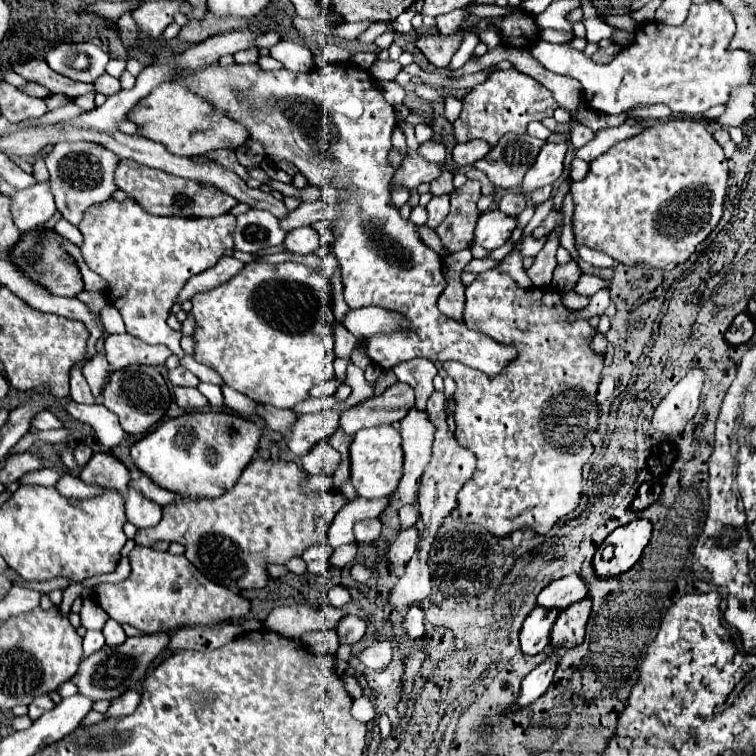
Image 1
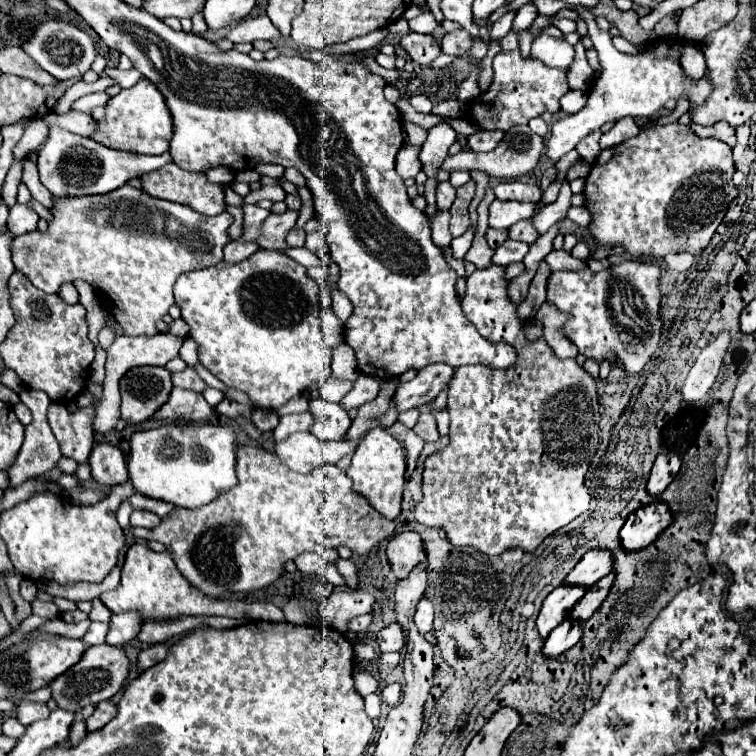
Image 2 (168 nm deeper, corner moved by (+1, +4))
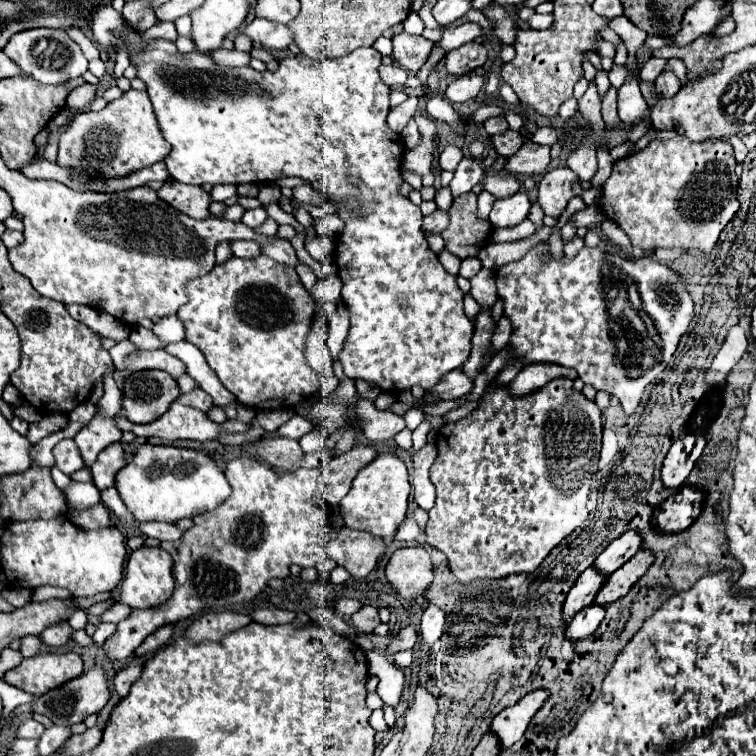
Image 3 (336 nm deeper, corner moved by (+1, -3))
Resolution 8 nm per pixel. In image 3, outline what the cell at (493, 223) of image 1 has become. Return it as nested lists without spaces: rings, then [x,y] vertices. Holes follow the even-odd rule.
[[[516,192],[508,198],[496,200],[490,212],[490,222],[494,228],[508,228],[520,224],[530,210],[530,196],[526,192]]]

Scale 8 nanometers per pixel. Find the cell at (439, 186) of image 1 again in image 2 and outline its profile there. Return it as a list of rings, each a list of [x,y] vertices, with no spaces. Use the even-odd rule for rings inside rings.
[[[440,181],[438,189],[436,189],[436,205],[438,205],[438,209],[450,209],[450,205],[454,201],[454,195],[456,195],[456,189],[452,187],[452,183],[450,181]]]

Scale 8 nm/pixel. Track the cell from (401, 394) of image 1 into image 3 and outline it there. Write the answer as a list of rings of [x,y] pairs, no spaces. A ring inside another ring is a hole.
[[[456,368],[456,372],[448,372],[432,392],[436,392],[442,400],[456,400],[470,394],[472,386],[474,382],[462,372],[462,368]]]

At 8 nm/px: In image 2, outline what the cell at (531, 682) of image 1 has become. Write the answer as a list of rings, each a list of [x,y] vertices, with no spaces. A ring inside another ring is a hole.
[[[568,621],[560,623],[560,627],[556,627],[556,629],[548,635],[548,639],[544,641],[542,655],[544,655],[546,659],[556,659],[556,657],[560,657],[566,649],[570,649],[570,647],[574,647],[574,645],[578,643],[580,635],[582,635],[582,627],[580,627],[578,623],[568,623]]]

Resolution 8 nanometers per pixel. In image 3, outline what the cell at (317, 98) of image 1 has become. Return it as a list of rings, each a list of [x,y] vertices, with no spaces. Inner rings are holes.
[[[100,6],[90,20],[90,28],[92,34],[96,38],[98,44],[102,46],[130,46],[132,50],[132,64],[138,68],[138,78],[142,78],[148,86],[148,96],[152,100],[154,106],[154,114],[158,120],[158,128],[164,136],[166,142],[170,142],[172,150],[166,156],[166,166],[168,172],[174,180],[184,182],[184,184],[244,184],[244,182],[254,182],[254,184],[266,184],[266,182],[274,182],[280,178],[289,176],[304,178],[308,180],[314,188],[318,188],[320,192],[324,192],[328,196],[330,202],[340,204],[340,216],[346,222],[338,244],[336,244],[336,264],[338,264],[338,276],[344,282],[342,288],[342,300],[346,302],[346,306],[350,308],[350,332],[348,338],[344,342],[342,352],[338,354],[340,364],[344,366],[344,374],[352,380],[366,380],[372,382],[376,386],[380,386],[384,392],[402,392],[402,390],[410,390],[412,386],[422,386],[424,390],[430,390],[438,384],[438,380],[460,368],[464,364],[464,360],[468,360],[470,356],[470,348],[472,348],[472,334],[474,334],[474,324],[466,318],[464,314],[464,294],[458,288],[458,282],[454,276],[448,276],[448,272],[444,272],[444,266],[440,264],[438,256],[430,250],[426,236],[420,232],[422,228],[422,212],[416,204],[412,204],[406,196],[398,194],[398,188],[402,184],[400,178],[400,164],[402,164],[402,154],[404,154],[404,140],[400,134],[392,132],[386,124],[386,116],[390,110],[388,104],[388,94],[390,94],[390,86],[384,84],[378,76],[378,68],[380,68],[380,52],[374,48],[356,48],[354,52],[350,52],[348,56],[342,58],[324,58],[324,60],[312,60],[304,54],[296,54],[296,56],[288,56],[280,60],[280,68],[276,72],[256,72],[250,66],[244,68],[226,68],[226,66],[218,66],[212,62],[212,58],[208,54],[202,52],[190,52],[190,54],[180,54],[174,46],[174,42],[170,40],[152,40],[152,42],[142,42],[140,34],[128,30],[122,20],[120,20],[120,12],[116,12],[112,6]]]

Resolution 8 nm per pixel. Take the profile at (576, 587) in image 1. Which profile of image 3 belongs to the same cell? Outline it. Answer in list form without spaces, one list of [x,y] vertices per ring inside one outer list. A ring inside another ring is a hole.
[[[636,530],[624,532],[620,538],[616,538],[594,562],[594,566],[602,568],[604,574],[612,574],[616,568],[626,564],[638,550],[642,548],[642,536]]]

